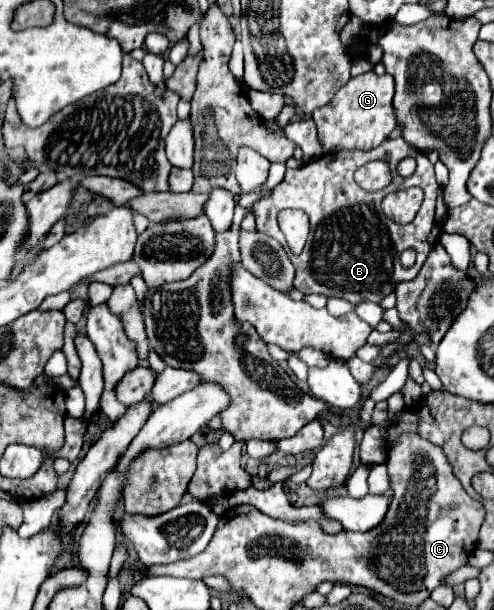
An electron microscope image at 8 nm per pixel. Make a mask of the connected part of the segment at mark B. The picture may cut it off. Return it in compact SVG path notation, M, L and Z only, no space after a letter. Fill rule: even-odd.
M388 138L384 144L372 150L344 150L330 152L322 158L298 168L286 170L284 180L272 190L272 194L254 204L258 230L276 238L284 250L290 254L290 260L296 268L296 290L304 294L322 294L326 298L344 298L352 304L360 302L382 302L384 296L394 292L394 284L404 280L412 280L426 256L438 242L442 234L442 222L446 216L446 206L442 204L442 188L434 178L434 166L430 160L416 148L412 148L404 138ZM374 152L380 154L376 158L388 160L392 168L396 168L404 158L416 160L416 172L410 178L396 178L394 186L420 186L424 190L424 204L418 210L416 218L410 224L396 224L388 220L382 212L382 200L386 190L366 192L354 182L354 170L362 166L362 160L374 160ZM438 198L440 198L440 218L438 218ZM282 208L298 208L304 210L310 218L310 236L300 256L294 256L288 248L284 234L278 228L276 216ZM408 248L416 250L416 264L404 268L400 262L400 254Z

